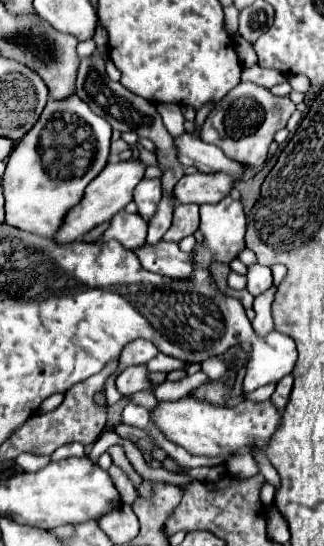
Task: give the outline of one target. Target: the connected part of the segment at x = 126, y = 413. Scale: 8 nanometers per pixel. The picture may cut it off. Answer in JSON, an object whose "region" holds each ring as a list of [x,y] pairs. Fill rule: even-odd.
{"region":[[[129,402],[125,406],[125,410],[123,410],[123,422],[131,424],[135,428],[147,428],[149,426],[149,410]]]}

